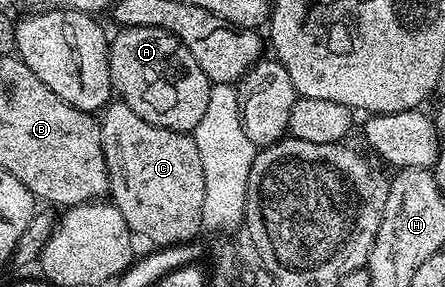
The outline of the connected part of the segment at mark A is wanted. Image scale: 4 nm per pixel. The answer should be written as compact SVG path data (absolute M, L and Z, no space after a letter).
M133 26L119 28L116 36L109 40L109 70L111 82L116 93L121 95L122 103L128 104L145 122L153 122L153 126L168 128L174 132L194 133L197 122L205 115L205 106L209 106L209 90L211 81L205 70L197 66L197 58L189 54L189 50L172 34L153 26Z

